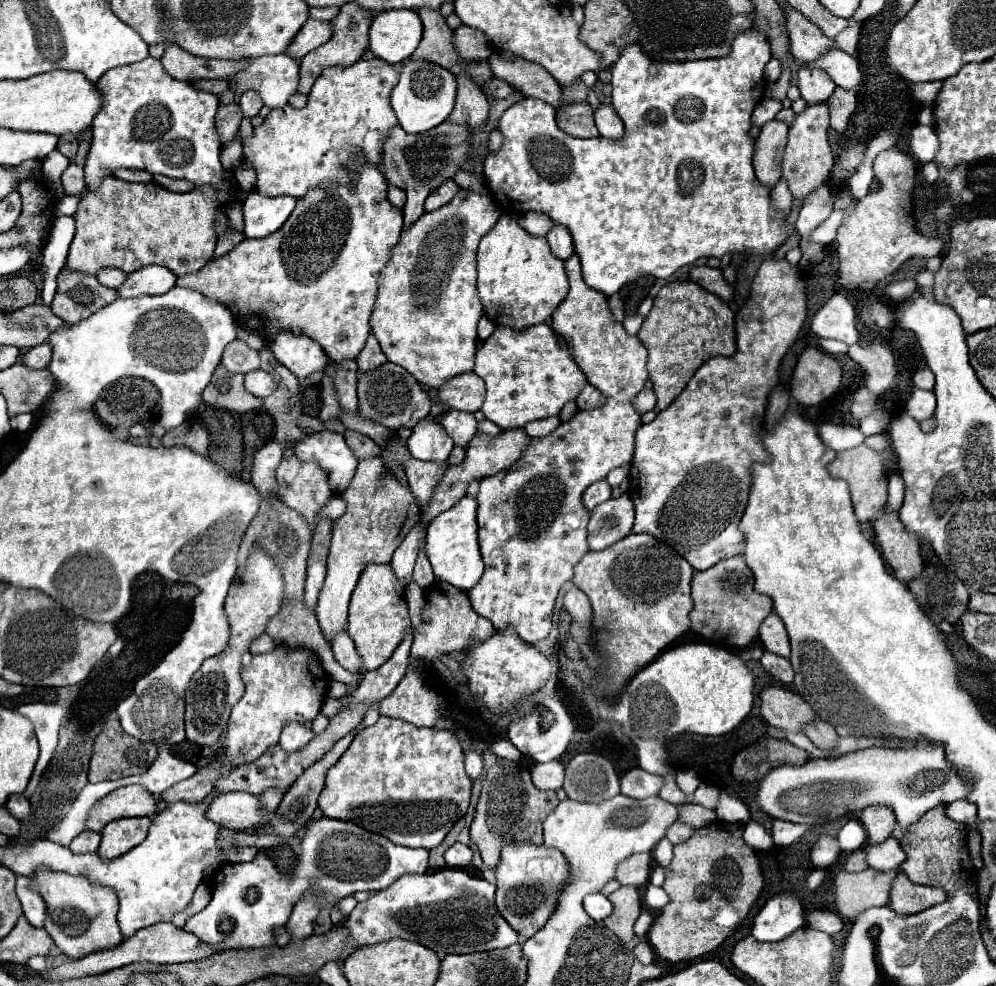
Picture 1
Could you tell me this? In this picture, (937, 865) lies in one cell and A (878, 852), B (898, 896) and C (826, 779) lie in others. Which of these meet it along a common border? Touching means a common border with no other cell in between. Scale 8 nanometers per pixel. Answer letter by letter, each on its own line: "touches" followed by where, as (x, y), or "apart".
A: touches (904, 852)
B: touches (923, 884)
C: touches (924, 814)

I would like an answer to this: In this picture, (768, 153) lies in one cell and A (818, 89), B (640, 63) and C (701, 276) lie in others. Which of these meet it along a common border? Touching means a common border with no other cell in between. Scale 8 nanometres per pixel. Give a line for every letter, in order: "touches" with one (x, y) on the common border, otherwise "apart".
A: apart
B: touches (754, 171)
C: apart

